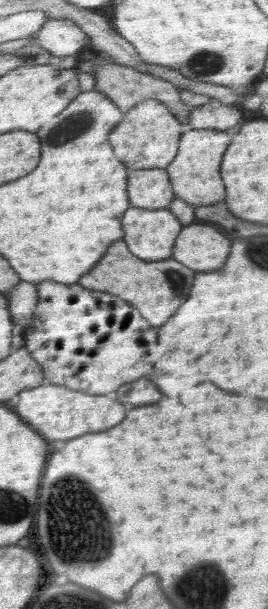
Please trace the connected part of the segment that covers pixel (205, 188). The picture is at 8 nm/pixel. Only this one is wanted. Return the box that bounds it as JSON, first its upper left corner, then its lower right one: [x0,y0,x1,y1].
[166,123,240,206]

